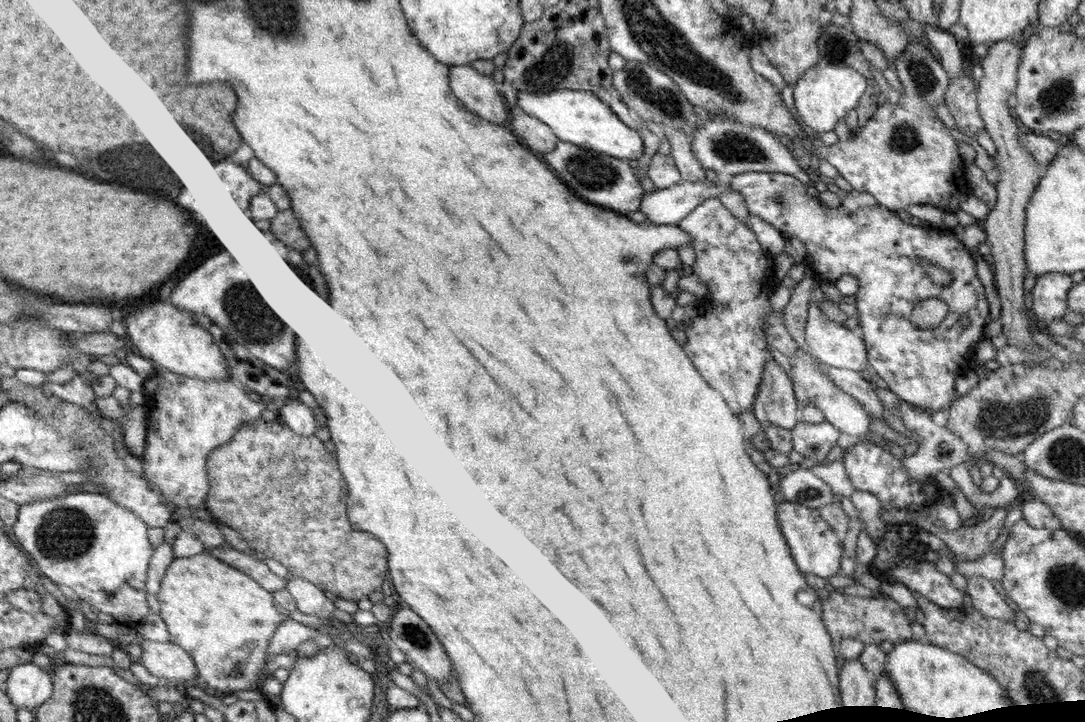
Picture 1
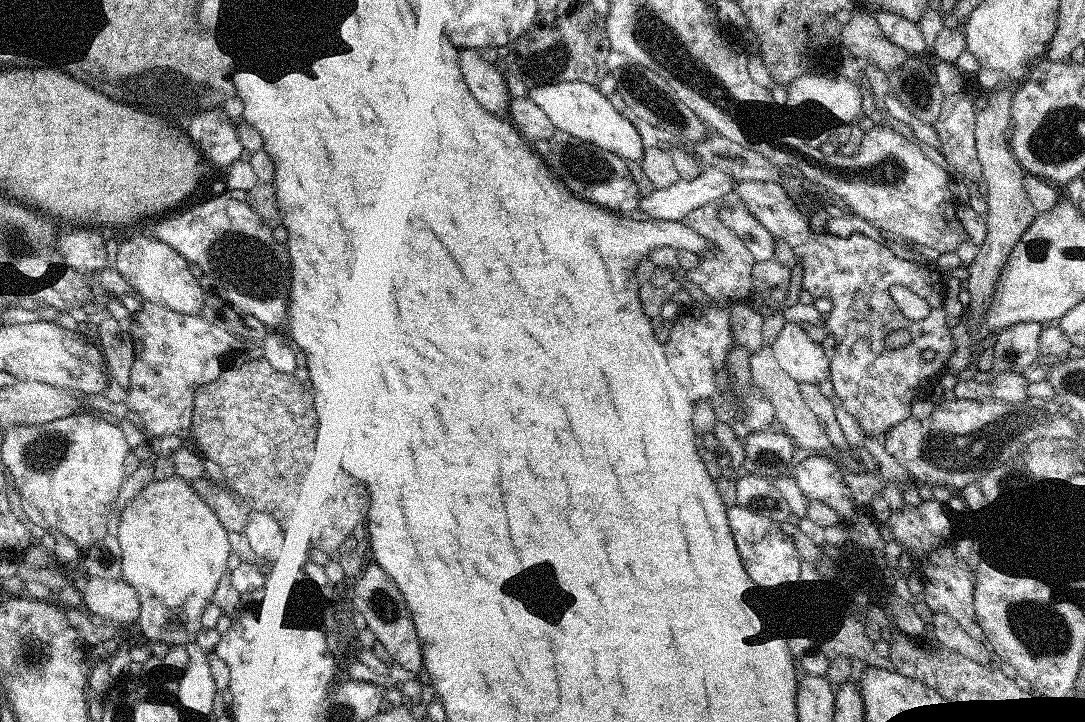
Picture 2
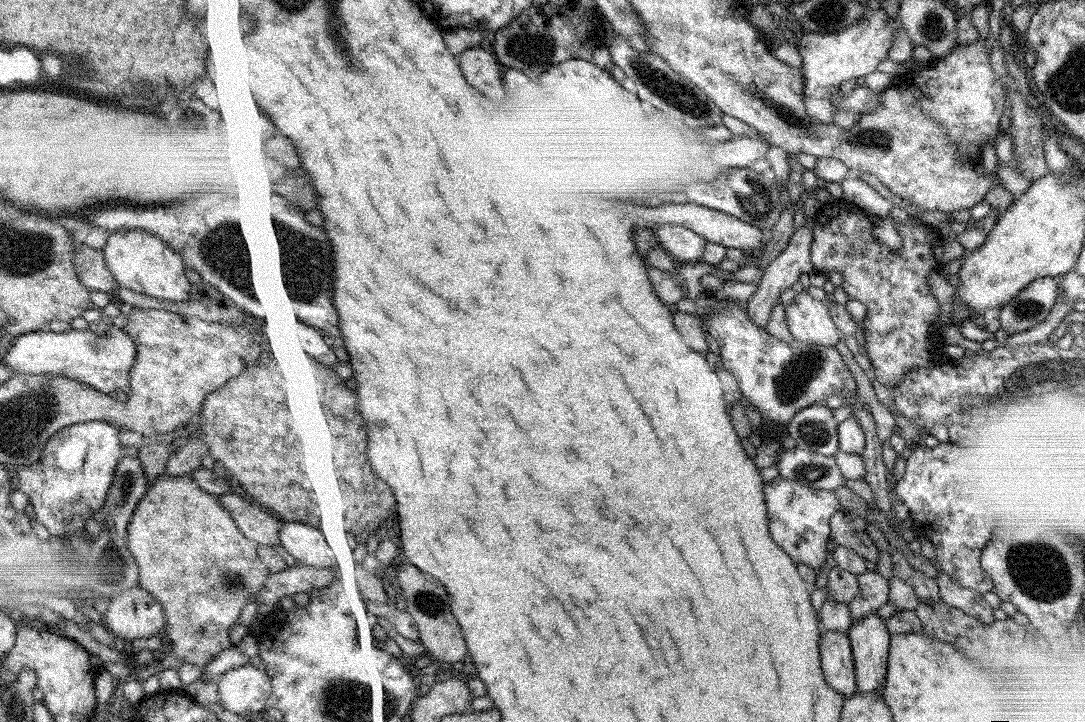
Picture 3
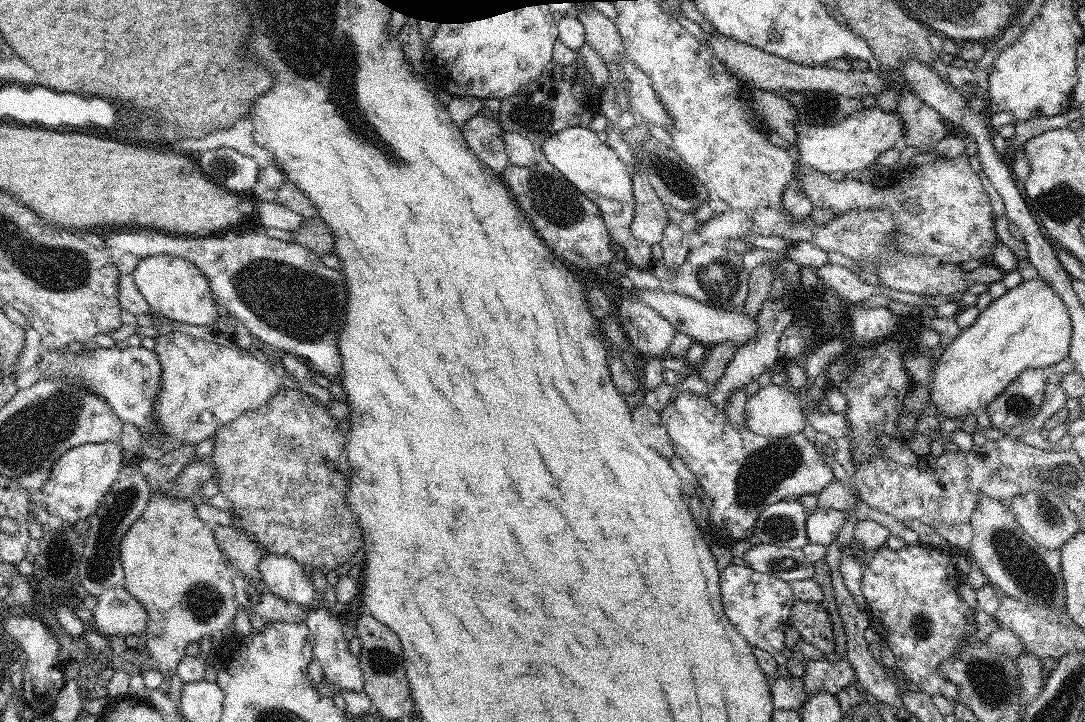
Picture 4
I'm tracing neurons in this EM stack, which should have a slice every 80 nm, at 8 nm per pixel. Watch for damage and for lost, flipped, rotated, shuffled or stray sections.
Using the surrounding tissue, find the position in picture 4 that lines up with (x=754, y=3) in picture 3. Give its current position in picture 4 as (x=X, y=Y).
(x=755, y=85)

